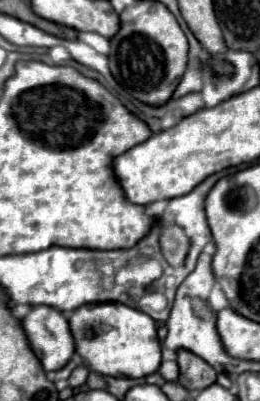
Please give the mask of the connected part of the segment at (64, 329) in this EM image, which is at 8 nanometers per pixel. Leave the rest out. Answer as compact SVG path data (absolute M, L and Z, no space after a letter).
M35 306L23 320L23 330L31 344L31 350L43 364L45 372L61 370L73 356L75 346L67 318L51 306Z

